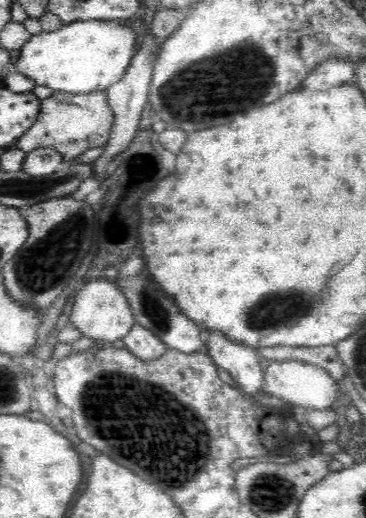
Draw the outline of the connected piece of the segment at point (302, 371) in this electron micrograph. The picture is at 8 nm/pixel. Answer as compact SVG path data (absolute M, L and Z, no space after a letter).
M289 359L270 360L269 363L264 364L263 390L274 398L280 398L292 404L292 406L303 406L318 410L332 408L338 398L341 383L334 380L329 371L317 363Z

